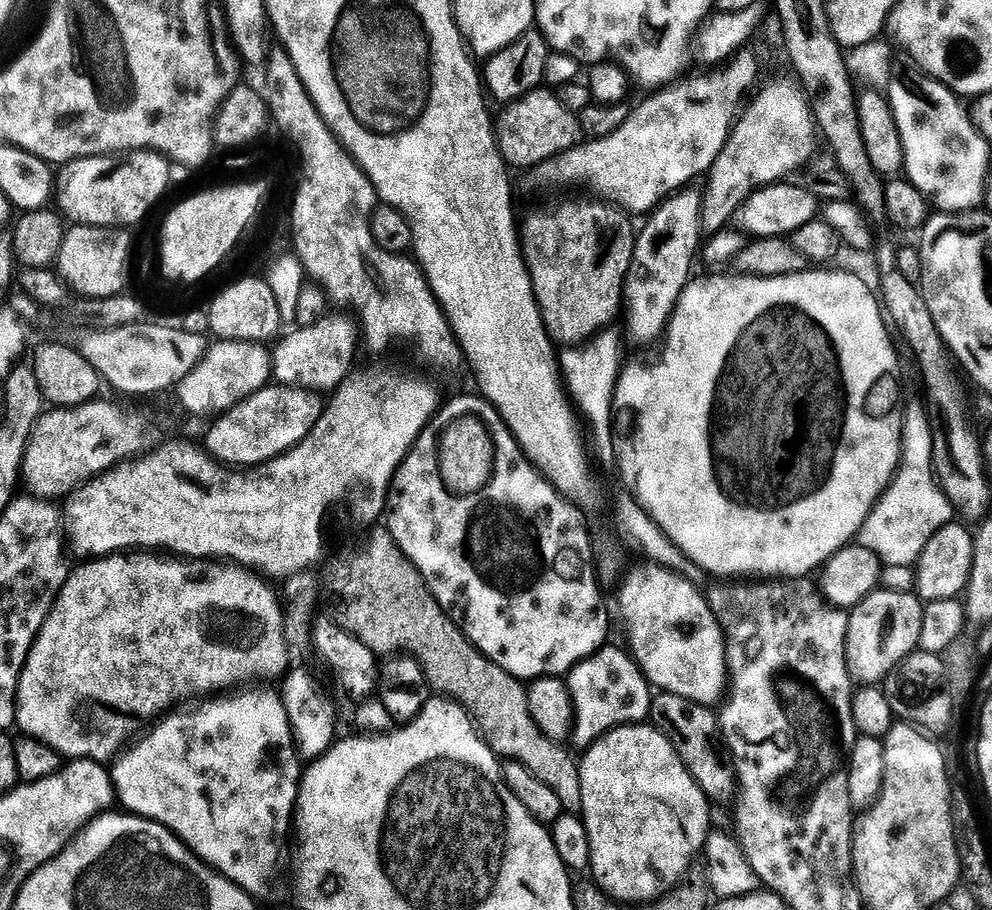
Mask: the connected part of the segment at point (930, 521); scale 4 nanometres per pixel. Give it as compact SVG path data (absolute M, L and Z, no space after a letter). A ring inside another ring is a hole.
M907 405L904 414L904 438L900 445L900 467L884 495L876 501L872 512L860 527L858 543L879 556L884 564L912 566L919 560L926 542L947 524L953 523L954 509L940 489L936 471L932 469L934 439L932 428L918 405Z

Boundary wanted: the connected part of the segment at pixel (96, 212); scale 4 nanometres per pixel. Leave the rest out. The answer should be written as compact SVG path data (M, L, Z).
M145 150L115 156L82 156L63 169L64 182L59 183L58 200L64 207L63 215L76 224L91 224L94 228L119 228L140 224L152 212L152 207L163 198L172 184L172 168L167 156Z

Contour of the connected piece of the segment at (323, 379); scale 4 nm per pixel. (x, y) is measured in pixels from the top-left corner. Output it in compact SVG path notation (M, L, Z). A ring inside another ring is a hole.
M326 316L295 330L275 345L276 350L273 349L273 379L283 387L300 387L318 394L335 391L351 373L356 350L358 354L355 327L353 330L348 323Z

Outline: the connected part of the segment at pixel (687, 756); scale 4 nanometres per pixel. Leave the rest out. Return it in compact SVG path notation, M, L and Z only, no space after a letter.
M657 691L652 697L650 723L674 746L678 758L682 758L686 770L709 801L724 800L728 795L729 799L733 795L734 768L731 763L724 764L723 758L720 757L721 745L717 740L718 716L709 705L699 704L690 698L682 698L673 692Z

